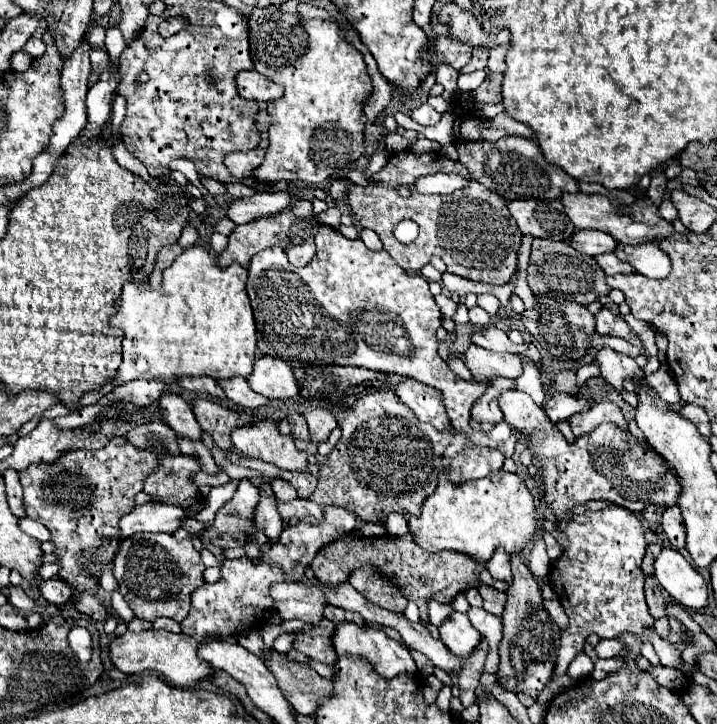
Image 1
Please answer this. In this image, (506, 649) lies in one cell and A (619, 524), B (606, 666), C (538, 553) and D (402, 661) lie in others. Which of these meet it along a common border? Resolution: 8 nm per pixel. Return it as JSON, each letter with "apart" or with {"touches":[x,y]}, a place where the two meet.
{"A":{"touches":[557,655]},"B":"apart","C":{"touches":[533,574]},"D":"apart"}

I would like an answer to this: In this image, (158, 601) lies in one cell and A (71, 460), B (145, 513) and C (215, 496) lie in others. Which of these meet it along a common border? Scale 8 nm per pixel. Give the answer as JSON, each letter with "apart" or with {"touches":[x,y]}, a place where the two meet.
{"A":{"touches":[118,549]},"B":{"touches":[162,532]},"C":"apart"}

